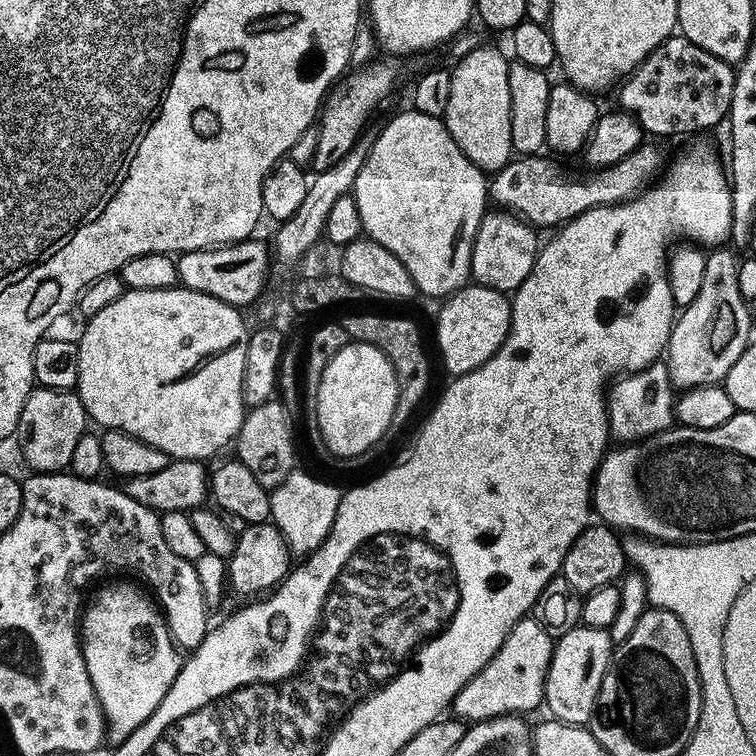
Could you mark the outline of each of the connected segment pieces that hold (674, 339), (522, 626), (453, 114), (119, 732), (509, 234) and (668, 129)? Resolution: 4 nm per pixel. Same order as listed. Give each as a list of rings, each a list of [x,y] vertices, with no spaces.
[[[716,246],[705,255],[706,274],[702,274],[702,290],[698,290],[698,298],[694,298],[694,302],[683,305],[681,312],[684,313],[675,317],[666,349],[666,375],[672,381],[673,389],[687,390],[724,382],[734,362],[750,345],[750,304],[738,290],[737,261],[732,260],[726,249]]]
[[[534,618],[519,620],[506,634],[498,654],[462,686],[462,690],[452,699],[450,708],[457,717],[468,722],[479,722],[498,718],[499,716],[515,716],[529,714],[536,707],[544,704],[544,687],[546,674],[552,661],[554,638],[542,630],[542,626]]]
[[[479,46],[459,57],[456,69],[450,72],[450,98],[442,117],[462,154],[485,174],[495,174],[514,156],[510,142],[510,60],[505,56],[496,48]]]
[[[105,583],[100,586],[105,588],[97,587],[96,597],[87,601],[80,621],[86,670],[104,711],[107,739],[113,745],[121,744],[154,714],[182,663],[163,611],[147,595],[144,597],[135,583],[124,583],[128,584]]]
[[[492,210],[480,221],[476,240],[472,243],[471,279],[481,288],[505,294],[515,293],[526,282],[536,261],[538,243],[533,225],[507,210]]]
[[[674,34],[621,81],[618,100],[623,111],[631,114],[649,137],[684,136],[687,132],[704,132],[723,120],[725,123],[732,111],[735,81],[733,65]]]

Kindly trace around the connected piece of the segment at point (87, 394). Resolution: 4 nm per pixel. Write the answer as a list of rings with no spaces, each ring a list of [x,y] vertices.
[[[183,286],[162,289],[134,289],[125,290],[106,310],[98,310],[98,314],[87,317],[84,333],[78,336],[78,382],[75,391],[80,397],[89,421],[101,424],[101,429],[125,432],[137,436],[142,442],[162,450],[172,460],[199,460],[207,461],[207,456],[220,452],[224,447],[231,445],[240,434],[240,427],[246,415],[244,403],[244,371],[246,350],[250,328],[244,325],[245,313],[232,304],[222,302],[210,294],[195,292]]]

